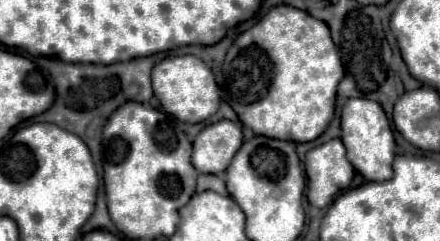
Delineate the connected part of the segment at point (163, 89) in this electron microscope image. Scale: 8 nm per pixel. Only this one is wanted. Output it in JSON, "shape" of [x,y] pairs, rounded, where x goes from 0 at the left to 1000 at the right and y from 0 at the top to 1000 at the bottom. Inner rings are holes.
{"shape":[[[395,232],[395,241],[373,241],[368,257],[359,257],[345,282],[345,365],[368,448],[414,506],[432,506],[432,515],[464,506],[500,440],[500,390],[495,390],[486,307],[445,232]]]}

